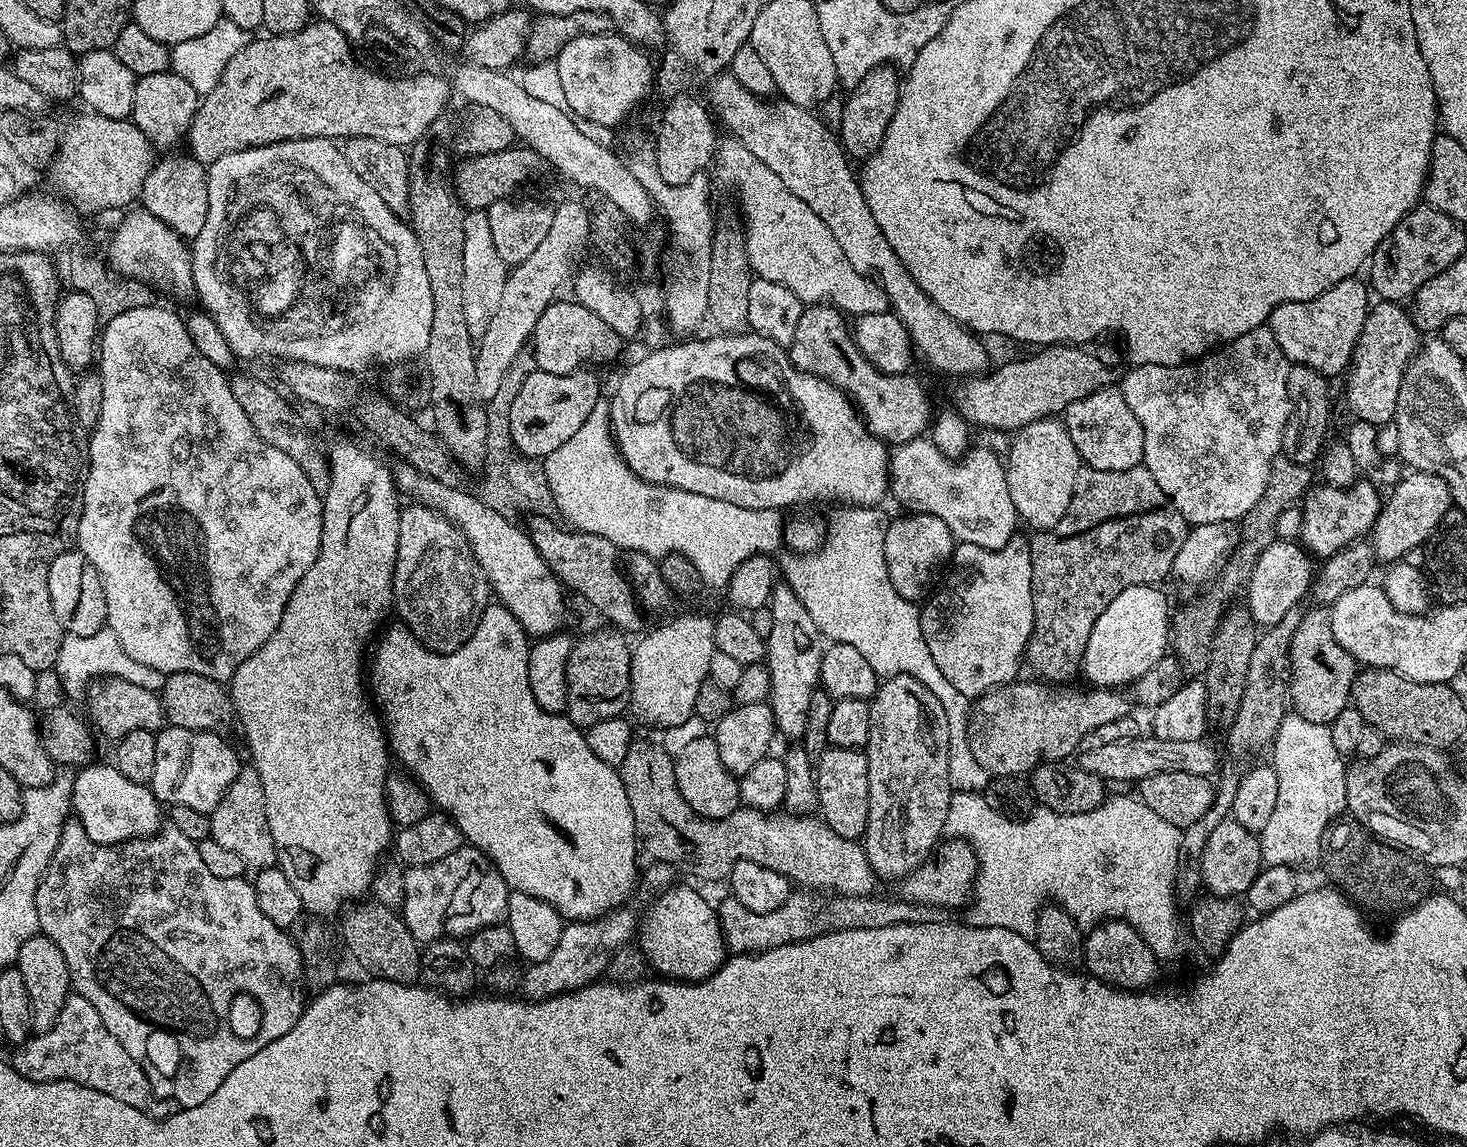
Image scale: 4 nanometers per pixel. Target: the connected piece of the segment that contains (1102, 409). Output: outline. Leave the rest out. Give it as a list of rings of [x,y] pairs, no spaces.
[[[1109,386],[1099,388],[1094,394],[1082,398],[1078,402],[1070,402],[1070,406],[1062,413],[1064,425],[1068,427],[1070,439],[1078,450],[1081,461],[1087,467],[1094,470],[1130,470],[1139,468],[1144,462],[1144,439],[1142,438],[1142,426],[1138,418],[1134,418],[1134,410],[1126,406],[1126,398],[1120,392],[1119,387]]]

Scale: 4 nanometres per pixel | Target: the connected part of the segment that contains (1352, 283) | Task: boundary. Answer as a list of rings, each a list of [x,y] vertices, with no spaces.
[[[1360,278],[1343,280],[1326,290],[1326,294],[1318,294],[1318,298],[1278,306],[1269,316],[1267,327],[1272,329],[1274,338],[1278,338],[1278,346],[1282,346],[1282,354],[1286,354],[1292,364],[1305,364],[1310,370],[1335,378],[1352,363],[1358,334],[1362,334],[1362,326],[1368,317],[1368,296],[1370,288],[1365,281],[1363,284]]]

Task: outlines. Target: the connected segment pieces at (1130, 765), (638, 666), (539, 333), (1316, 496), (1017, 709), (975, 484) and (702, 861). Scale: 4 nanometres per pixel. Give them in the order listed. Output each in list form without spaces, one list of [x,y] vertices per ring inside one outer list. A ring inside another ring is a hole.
[[[1137,734],[1126,740],[1109,742],[1107,746],[1098,746],[1098,750],[1081,751],[1078,764],[1079,767],[1099,776],[1105,782],[1111,782],[1111,780],[1139,782],[1145,780],[1150,774],[1163,772],[1166,774],[1182,772],[1211,777],[1217,771],[1218,763],[1216,764],[1216,748],[1208,743],[1207,739],[1194,742],[1166,742],[1151,734],[1145,734],[1145,736]]]
[[[686,614],[678,616],[660,626],[651,627],[643,633],[640,642],[633,645],[631,658],[631,698],[629,711],[635,718],[658,730],[680,726],[686,719],[695,715],[694,699],[708,677],[710,660],[716,651],[714,642],[715,619],[710,615]]]
[[[567,299],[553,300],[546,306],[546,310],[542,310],[542,318],[538,318],[530,341],[530,352],[532,348],[532,356],[536,359],[535,367],[546,374],[570,374],[581,371],[582,366],[608,364],[611,360],[618,359],[620,351],[626,348],[625,341],[621,340],[618,334],[614,334],[614,330],[610,330],[610,326],[606,326],[606,322],[602,322],[602,318],[598,318],[598,314],[586,310],[586,306],[576,303],[575,299]]]
[[[1356,482],[1350,488],[1333,488],[1313,486],[1302,497],[1302,530],[1299,539],[1303,547],[1313,557],[1327,558],[1347,544],[1357,543],[1367,537],[1376,523],[1376,515],[1380,513],[1382,496],[1376,493],[1372,484]],[[1316,555],[1316,556],[1315,556]]]
[[[1013,682],[1005,684],[1003,688],[990,690],[971,705],[968,713],[970,751],[974,754],[974,762],[978,762],[978,766],[982,766],[982,770],[986,770],[989,777],[1023,777],[1041,762],[1067,761],[1067,756],[1080,748],[1082,738],[1086,738],[1090,730],[1098,730],[1098,726],[1104,725],[1105,722],[1116,722],[1118,718],[1129,715],[1130,712],[1129,697],[1120,690],[1101,688],[1088,690],[1092,692],[1055,692],[1052,689],[1055,687],[1044,682],[1040,682],[1040,685],[1020,683]]]
[[[917,438],[915,440],[908,440],[905,444],[899,445],[891,453],[890,456],[890,492],[896,500],[901,504],[901,509],[907,510],[909,513],[925,512],[934,518],[942,518],[942,522],[946,522],[946,526],[950,526],[953,537],[961,544],[973,544],[974,546],[982,546],[983,548],[1001,548],[1006,546],[1006,542],[1010,542],[1016,535],[1016,524],[1018,525],[1018,517],[1014,510],[1014,502],[1010,502],[1010,486],[1006,486],[1006,470],[1004,469],[1005,461],[1000,460],[988,448],[976,448],[976,446],[969,447],[968,451],[960,457],[959,460],[951,460],[946,458],[946,454],[942,454],[942,450],[938,450],[938,446],[932,444],[931,439]]]
[[[640,738],[633,739],[630,750],[626,752],[626,758],[618,766],[618,771],[622,778],[622,782],[626,786],[626,798],[630,798],[630,814],[634,814],[634,826],[636,827],[639,843],[642,845],[643,851],[645,848],[645,850],[652,855],[651,859],[653,861],[661,864],[669,864],[673,870],[680,871],[681,868],[686,875],[697,876],[700,880],[720,880],[720,882],[724,882],[727,881],[733,866],[743,860],[749,860],[750,862],[758,862],[758,866],[766,866],[770,870],[782,873],[783,876],[788,877],[789,881],[796,883],[797,880],[797,882],[800,883],[797,885],[803,886],[808,890],[823,890],[825,893],[835,894],[836,896],[871,896],[877,891],[876,884],[878,885],[878,877],[866,858],[863,843],[847,840],[838,834],[834,834],[834,830],[830,830],[830,826],[824,823],[823,819],[817,818],[815,815],[783,814],[784,816],[780,816],[781,814],[769,814],[766,812],[759,812],[757,808],[745,808],[741,806],[734,810],[734,814],[730,814],[726,818],[711,820],[705,816],[698,815],[694,810],[690,810],[686,798],[682,798],[682,794],[678,790],[678,782],[674,778],[674,758],[664,748],[663,743],[656,741],[655,744],[652,740],[640,740]]]

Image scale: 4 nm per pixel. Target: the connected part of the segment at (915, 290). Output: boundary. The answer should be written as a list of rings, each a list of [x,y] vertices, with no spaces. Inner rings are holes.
[[[717,74],[711,77],[707,99],[717,119],[729,128],[731,135],[739,140],[758,162],[770,166],[778,178],[826,226],[830,226],[830,234],[838,238],[842,252],[850,258],[850,264],[859,272],[871,274],[880,283],[886,294],[891,311],[904,323],[911,334],[913,345],[937,368],[948,376],[968,378],[973,374],[984,374],[989,371],[988,352],[977,333],[959,324],[946,310],[942,310],[914,282],[910,270],[894,254],[890,242],[886,242],[886,234],[882,234],[882,226],[874,218],[870,206],[860,189],[857,173],[852,172],[849,157],[844,145],[840,143],[837,133],[827,128],[829,125],[815,111],[803,108],[789,100],[777,99],[777,104],[768,98],[761,98],[746,90],[738,78],[730,74]]]

